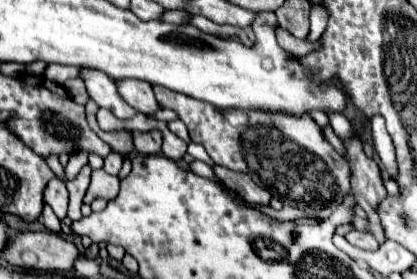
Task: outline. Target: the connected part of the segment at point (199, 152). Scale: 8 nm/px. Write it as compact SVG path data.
M189 143L189 145L187 145L187 153L189 153L191 157L195 157L195 159L201 159L201 161L205 161L205 163L210 166L215 165L211 157L207 155L207 151L205 151L205 149L203 149L199 143Z

